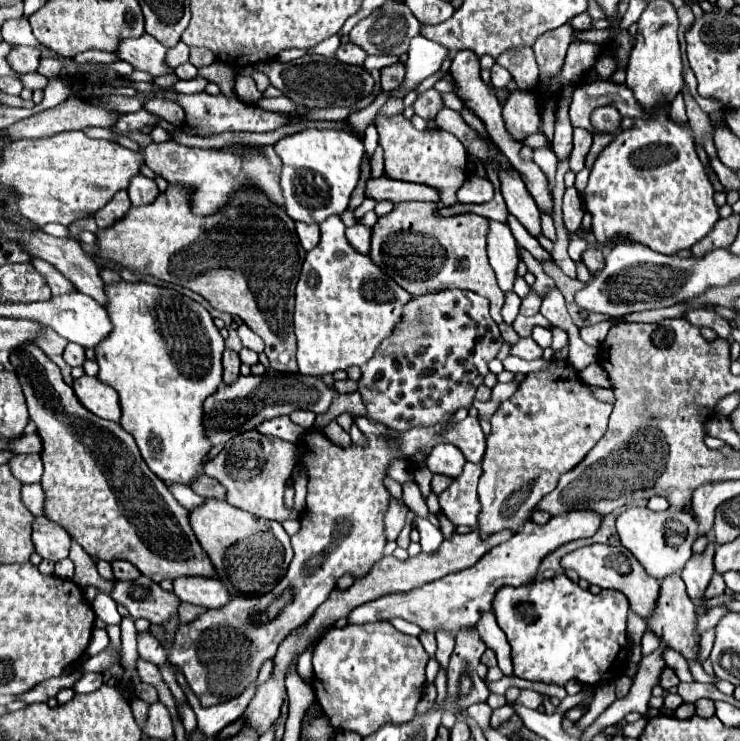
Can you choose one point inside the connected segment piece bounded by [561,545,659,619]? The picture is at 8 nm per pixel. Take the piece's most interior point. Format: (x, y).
(609, 567)

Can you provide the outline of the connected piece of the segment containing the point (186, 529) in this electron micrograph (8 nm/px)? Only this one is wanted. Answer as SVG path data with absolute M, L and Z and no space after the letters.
M33 343L17 347L9 357L19 383L23 387L29 417L37 425L37 433L43 441L41 459L45 465L43 491L45 491L45 513L47 519L63 525L73 539L93 557L103 561L125 559L131 561L141 575L151 581L177 579L177 577L215 577L217 571L203 551L195 533L189 525L189 511L177 503L167 485L147 467L135 439L113 421L105 421L91 411L83 409L73 389L63 381L59 367Z

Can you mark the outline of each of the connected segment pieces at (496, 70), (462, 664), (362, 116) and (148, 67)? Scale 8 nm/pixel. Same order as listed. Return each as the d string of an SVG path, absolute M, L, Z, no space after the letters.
M497 63L491 67L491 85L493 85L495 89L505 87L505 85L509 83L509 79L511 79L511 75L509 75L507 69L503 69L503 67L497 65Z
M463 629L455 637L455 651L449 659L449 681L447 681L447 699L445 705L459 713L459 709L467 709L473 703L487 701L489 689L485 681L477 675L477 665L481 663L481 655L487 645L475 629Z
M379 93L377 99L368 107L348 117L347 123L357 135L364 134L365 129L371 124L371 121L373 121L377 115L377 111L379 111L381 105L383 105L383 101L387 99L387 95L389 95L389 93Z
M143 35L137 39L123 39L119 43L119 59L127 61L139 71L147 71L153 77L171 75L173 69L165 63L167 47L163 47L155 37Z

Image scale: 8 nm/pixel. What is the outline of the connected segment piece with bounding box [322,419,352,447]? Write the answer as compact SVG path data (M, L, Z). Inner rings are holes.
M336 419L331 421L322 431L333 443L339 446L347 447L352 443L349 434L342 429Z

